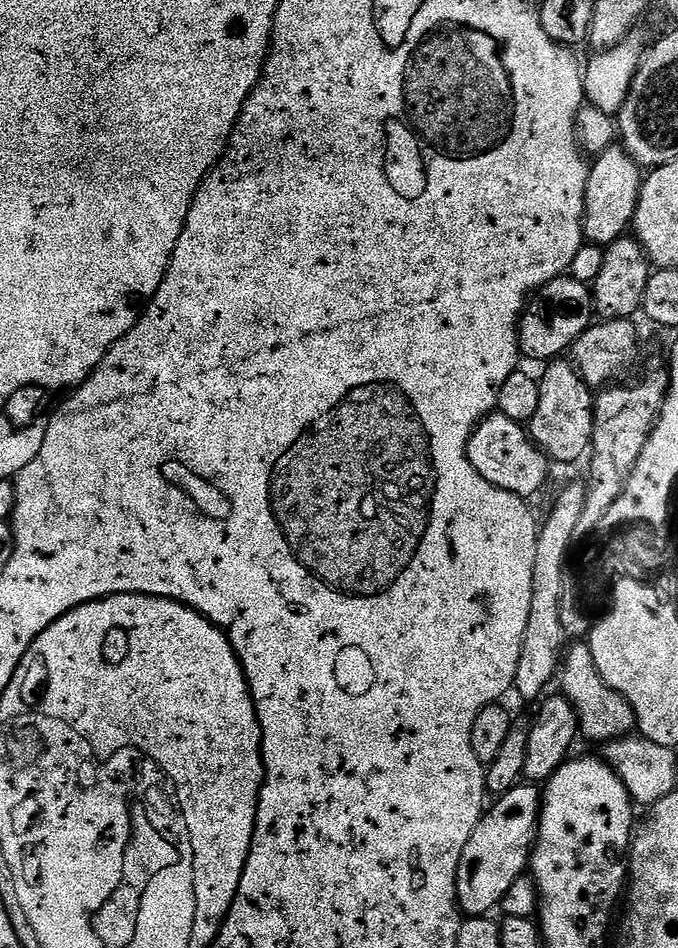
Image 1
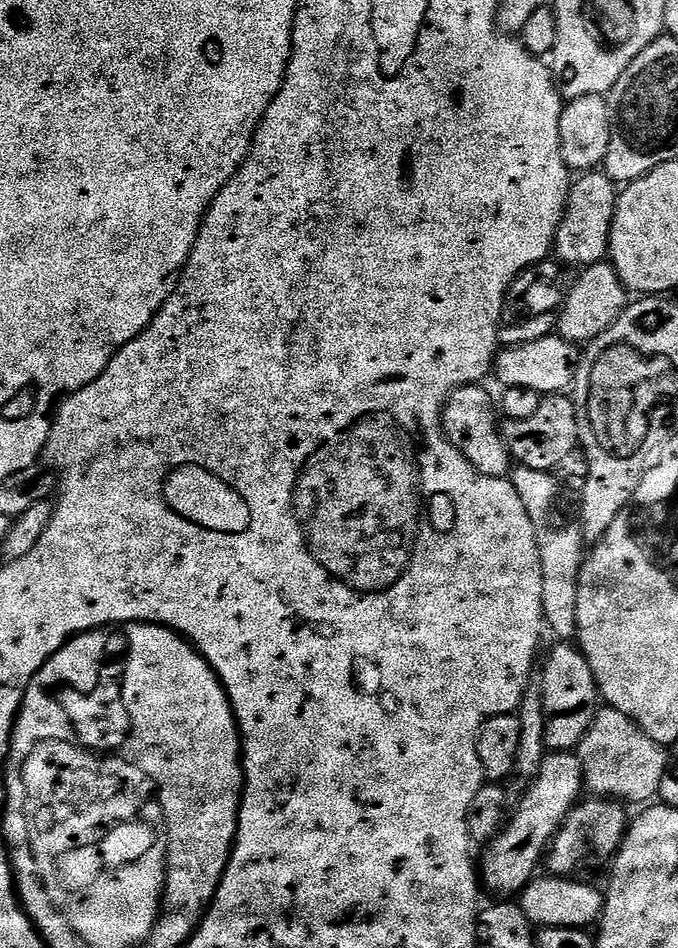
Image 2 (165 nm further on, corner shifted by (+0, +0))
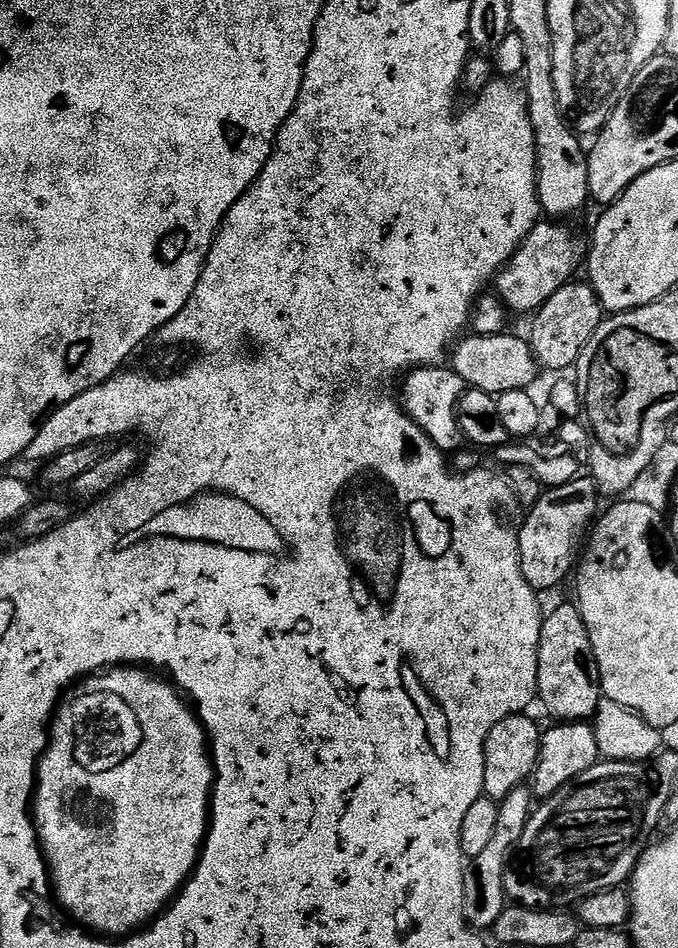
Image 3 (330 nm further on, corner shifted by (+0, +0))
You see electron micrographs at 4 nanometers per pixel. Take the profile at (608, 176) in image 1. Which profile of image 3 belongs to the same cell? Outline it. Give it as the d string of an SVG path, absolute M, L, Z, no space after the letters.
M541 222L530 230L530 234L520 243L520 249L508 259L508 263L496 273L494 277L494 292L504 302L504 307L509 313L528 312L535 313L536 309L541 308L555 292L562 290L573 279L576 271L581 271L582 265L586 260L586 244L580 241L580 236L576 232L571 232L564 222Z

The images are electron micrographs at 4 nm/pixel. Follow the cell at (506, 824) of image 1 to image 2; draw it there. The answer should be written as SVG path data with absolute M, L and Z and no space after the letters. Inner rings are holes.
M549 751L542 762L538 778L534 778L524 795L519 797L510 819L501 828L491 844L483 849L484 861L479 861L478 876L483 887L492 892L501 892L508 898L518 894L537 875L552 843L552 837L560 830L569 812L581 799L586 785L582 774L582 762L575 751ZM580 791L582 793L580 793ZM516 812L516 813L515 813ZM488 887L488 888L487 888Z

